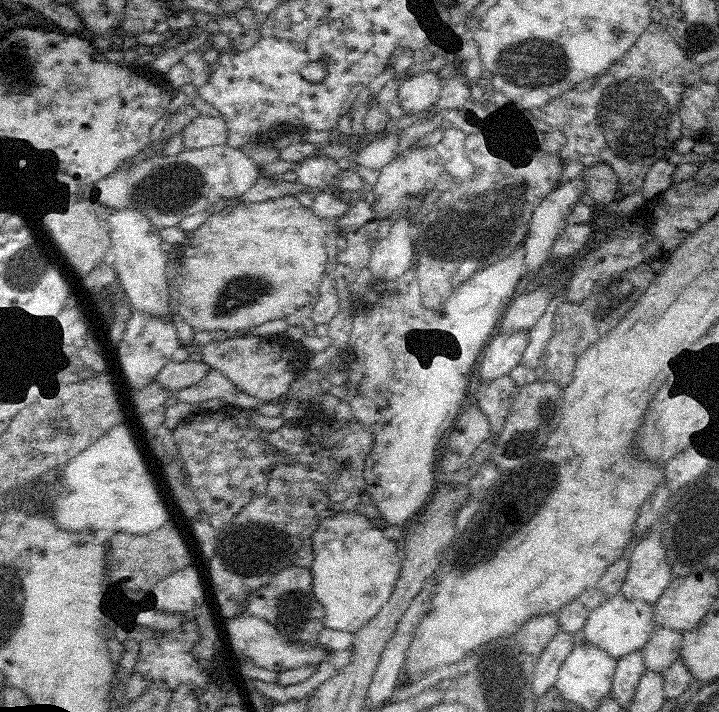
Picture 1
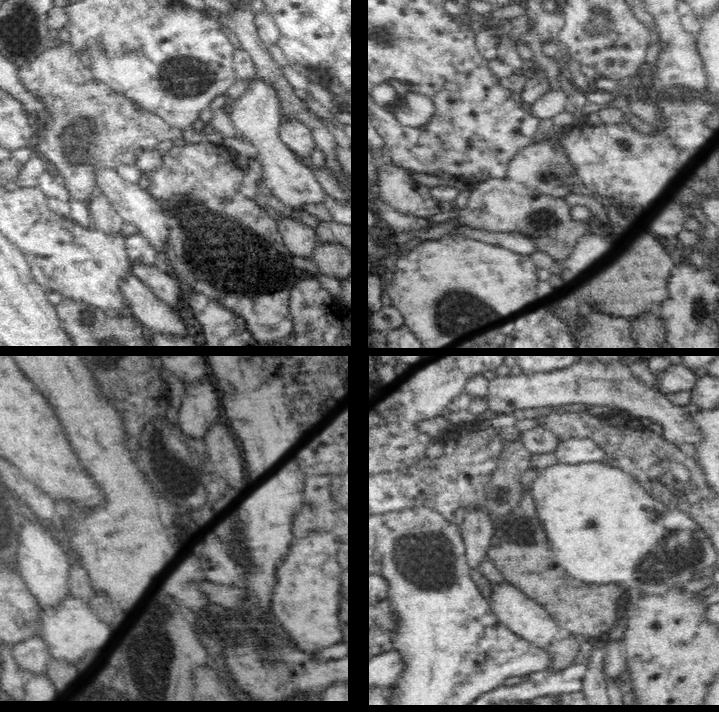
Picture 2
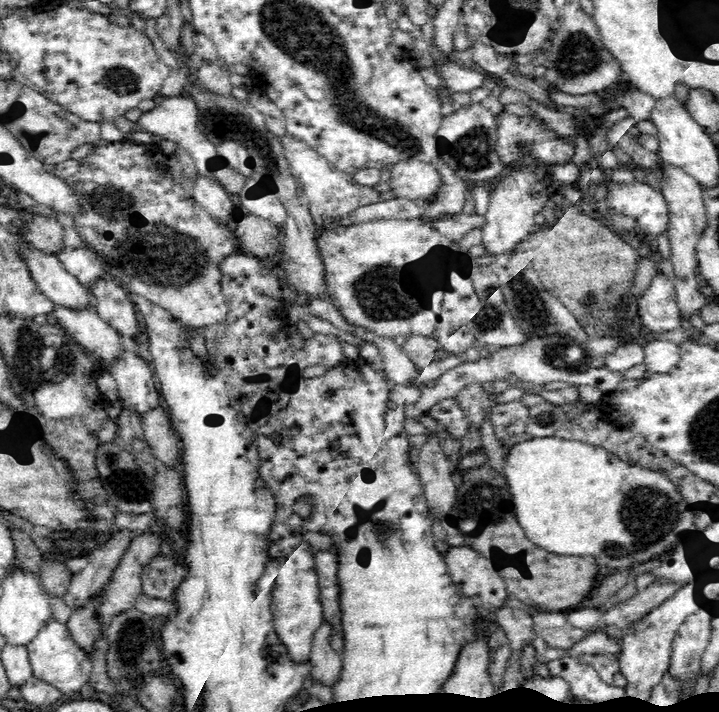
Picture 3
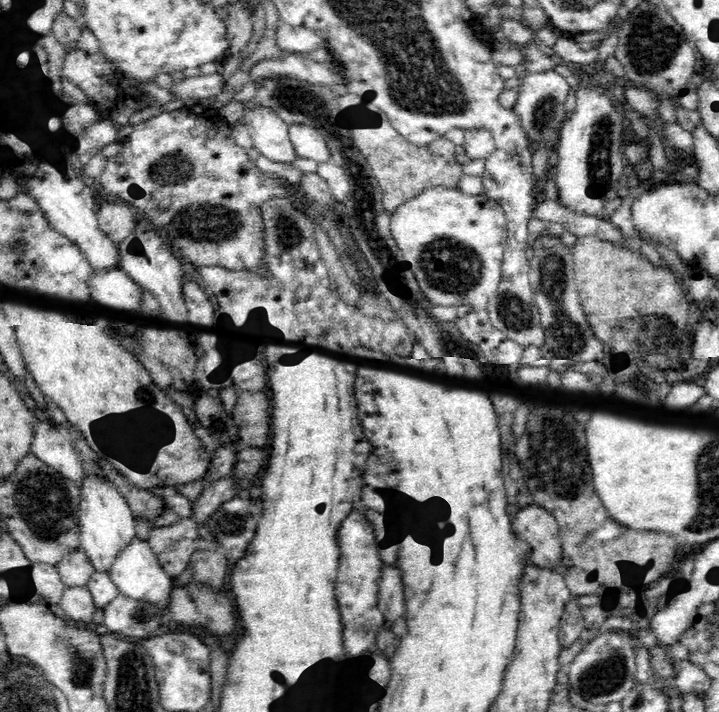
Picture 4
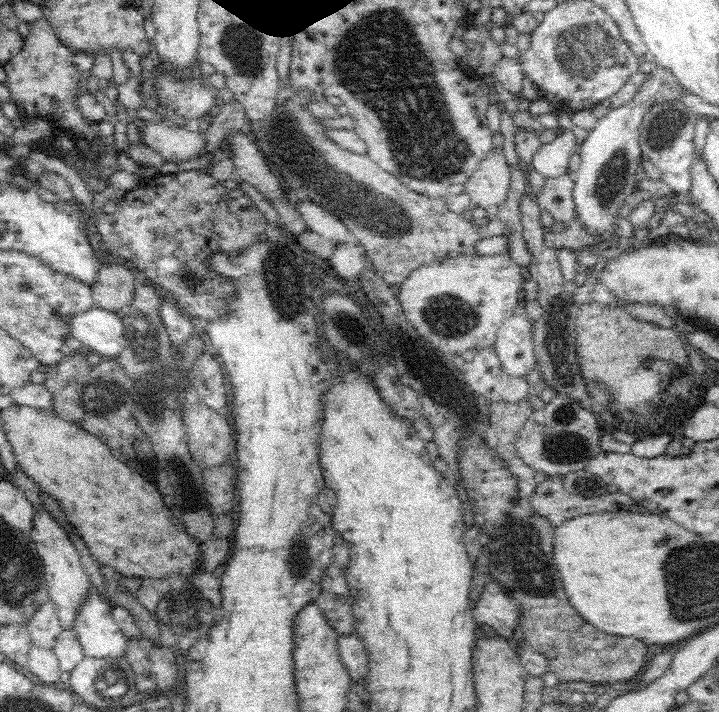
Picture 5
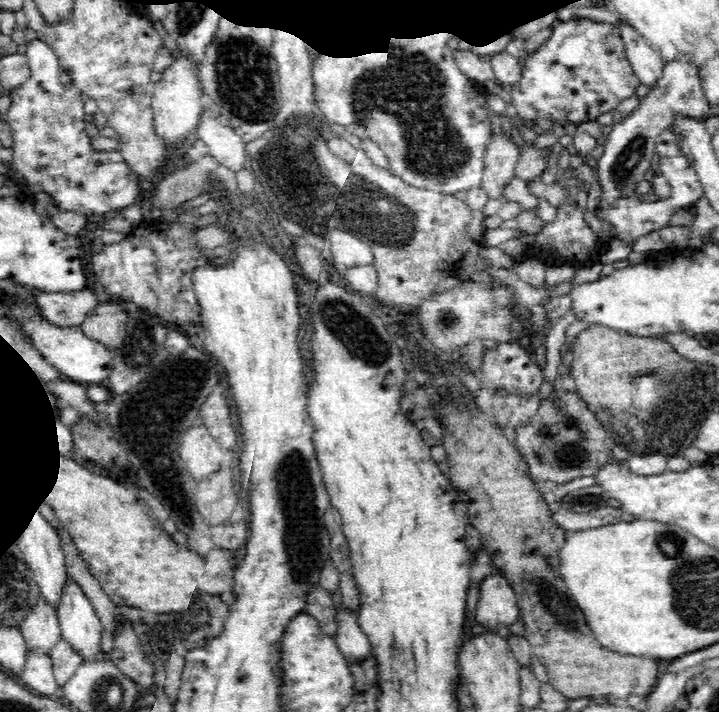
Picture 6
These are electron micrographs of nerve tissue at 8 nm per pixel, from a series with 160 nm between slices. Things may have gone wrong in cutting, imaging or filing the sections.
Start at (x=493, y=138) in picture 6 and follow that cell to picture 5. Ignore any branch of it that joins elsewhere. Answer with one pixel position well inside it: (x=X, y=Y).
(x=489, y=186)

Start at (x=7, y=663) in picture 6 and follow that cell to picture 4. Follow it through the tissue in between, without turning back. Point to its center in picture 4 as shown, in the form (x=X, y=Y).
(x=44, y=578)

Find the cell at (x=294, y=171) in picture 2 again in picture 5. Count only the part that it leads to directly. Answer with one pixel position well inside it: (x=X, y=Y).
(x=177, y=146)

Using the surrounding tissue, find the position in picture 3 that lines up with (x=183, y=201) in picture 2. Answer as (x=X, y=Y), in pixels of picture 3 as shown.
(x=117, y=203)

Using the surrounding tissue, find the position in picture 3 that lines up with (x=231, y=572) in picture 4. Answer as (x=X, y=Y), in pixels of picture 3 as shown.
(x=144, y=626)

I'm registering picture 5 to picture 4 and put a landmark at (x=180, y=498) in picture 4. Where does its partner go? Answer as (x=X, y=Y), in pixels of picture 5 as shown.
(x=146, y=582)

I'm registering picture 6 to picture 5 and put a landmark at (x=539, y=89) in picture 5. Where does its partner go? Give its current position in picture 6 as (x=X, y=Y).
(x=550, y=100)

